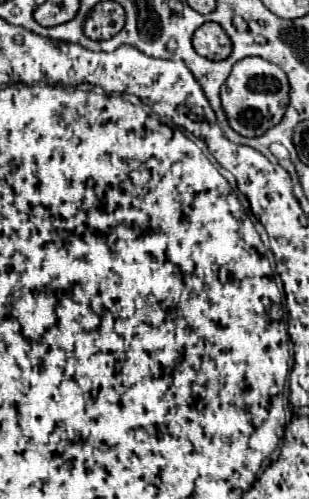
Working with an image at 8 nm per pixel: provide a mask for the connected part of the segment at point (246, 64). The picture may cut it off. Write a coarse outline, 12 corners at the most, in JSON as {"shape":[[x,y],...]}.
{"shape":[[264,58],[234,64],[220,98],[240,136],[284,118],[288,76]]}

